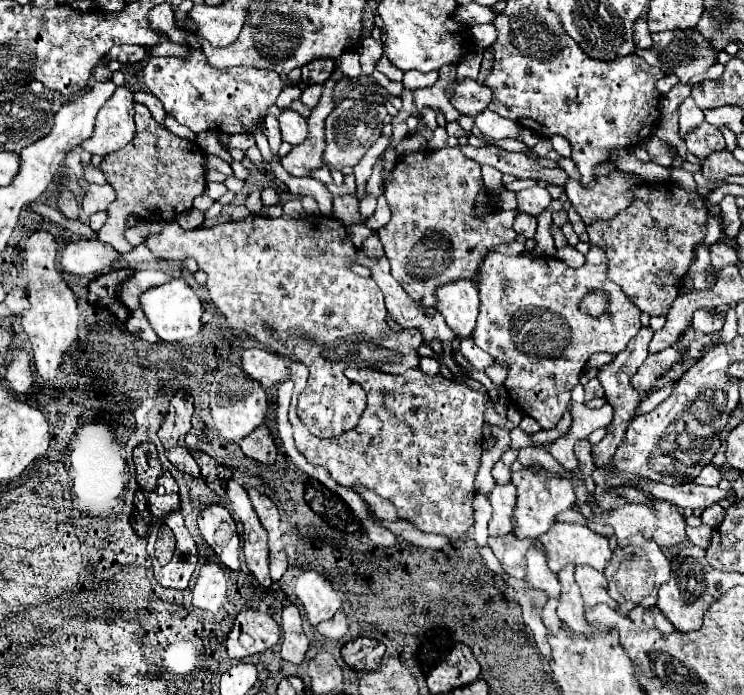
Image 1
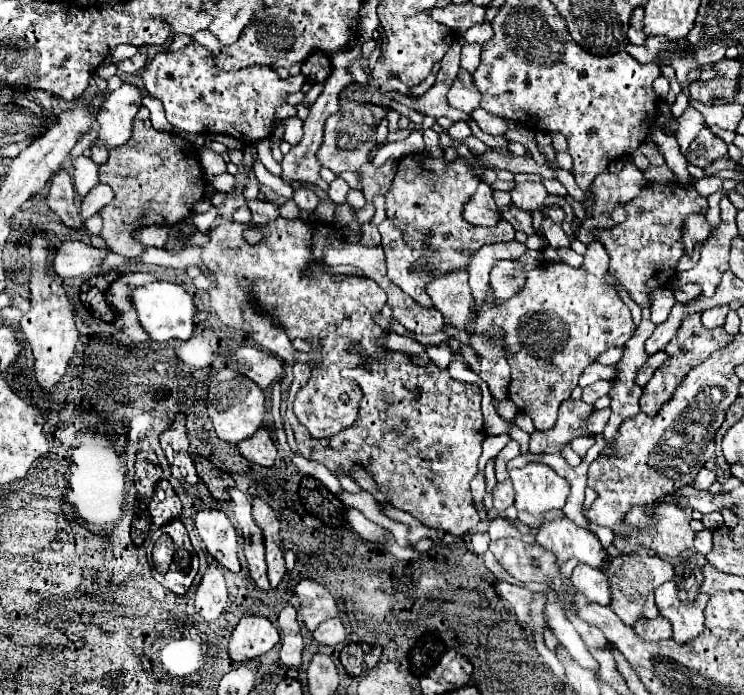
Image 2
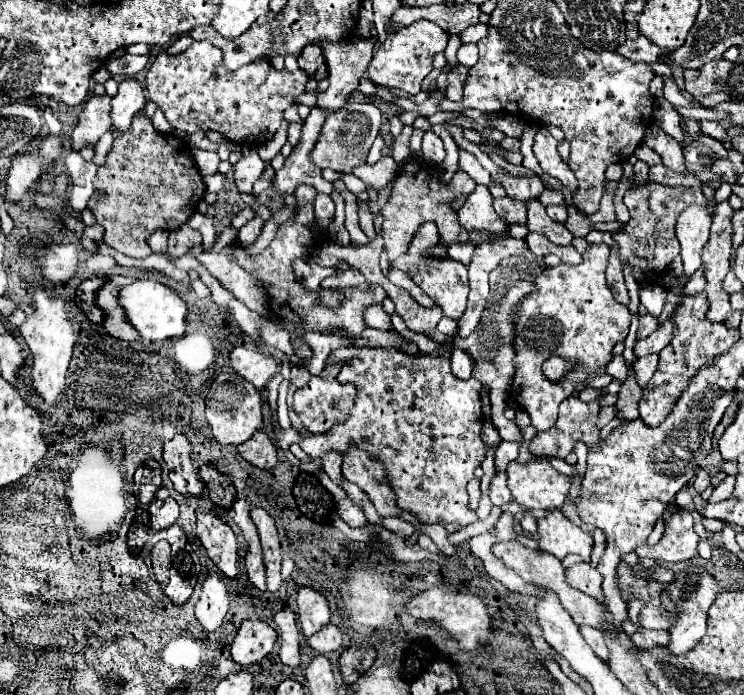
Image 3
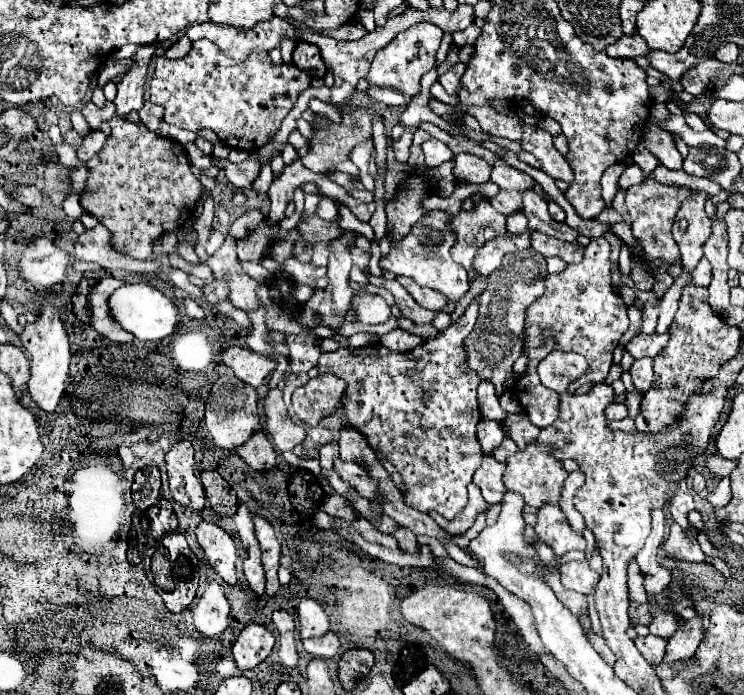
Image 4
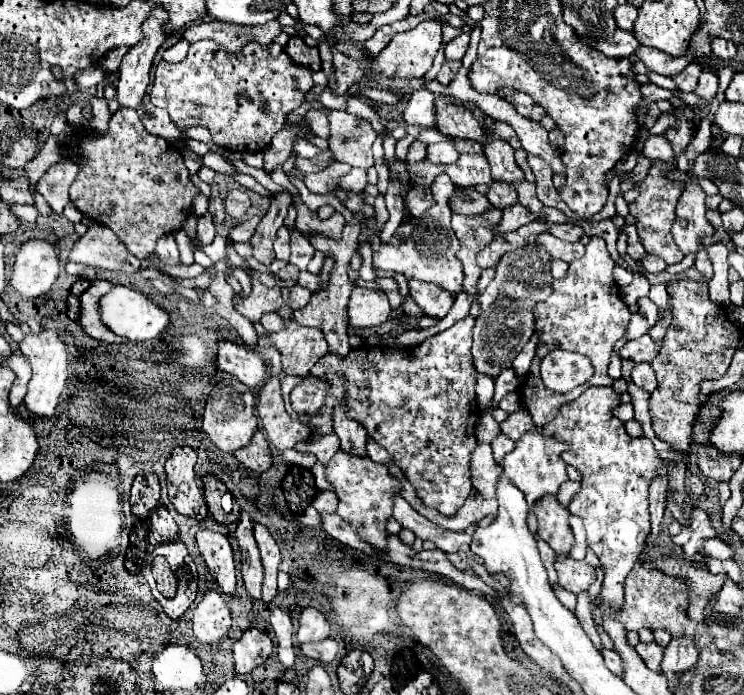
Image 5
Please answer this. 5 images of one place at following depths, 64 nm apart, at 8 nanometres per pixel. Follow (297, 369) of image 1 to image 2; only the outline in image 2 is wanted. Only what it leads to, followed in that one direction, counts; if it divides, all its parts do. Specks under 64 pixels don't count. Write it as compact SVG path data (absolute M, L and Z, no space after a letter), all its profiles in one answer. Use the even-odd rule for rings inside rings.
M388 352L384 362L372 360L370 364L360 364L360 368L346 369L341 372L344 379L358 382L364 394L360 400L358 418L344 432L318 440L308 434L308 430L296 420L292 412L292 400L296 392L308 382L310 366L294 364L292 372L294 372L294 380L290 386L286 416L294 428L294 438L304 458L322 462L332 472L340 468L344 476L348 476L348 470L354 464L362 464L372 474L376 474L380 492L384 492L398 510L412 514L416 520L420 520L428 528L442 528L444 532L460 536L480 522L478 510L470 496L470 480L478 472L476 466L478 466L478 458L482 454L482 442L484 442L484 420L480 410L478 384L458 382L448 374L448 370L440 370L432 362L428 366L416 366L404 352Z

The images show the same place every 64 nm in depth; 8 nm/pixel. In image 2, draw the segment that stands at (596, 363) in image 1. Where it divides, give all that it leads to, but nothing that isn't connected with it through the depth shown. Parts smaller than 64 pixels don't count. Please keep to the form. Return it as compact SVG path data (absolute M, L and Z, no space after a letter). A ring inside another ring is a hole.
M623 347L610 348L606 352L602 353L596 362L602 365L616 364L623 355Z

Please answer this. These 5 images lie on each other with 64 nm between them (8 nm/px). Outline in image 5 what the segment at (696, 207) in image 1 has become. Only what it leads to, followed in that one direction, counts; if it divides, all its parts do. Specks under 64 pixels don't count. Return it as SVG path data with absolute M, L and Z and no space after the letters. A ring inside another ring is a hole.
M654 160L652 168L648 170L648 178L638 186L640 196L630 204L630 214L638 218L636 230L640 236L640 242L644 244L644 250L648 254L656 255L665 260L666 264L676 264L682 261L682 250L676 246L672 238L672 224L674 224L674 208L678 202L678 196L684 190L684 184L678 180L670 180L668 172L676 170L676 164Z

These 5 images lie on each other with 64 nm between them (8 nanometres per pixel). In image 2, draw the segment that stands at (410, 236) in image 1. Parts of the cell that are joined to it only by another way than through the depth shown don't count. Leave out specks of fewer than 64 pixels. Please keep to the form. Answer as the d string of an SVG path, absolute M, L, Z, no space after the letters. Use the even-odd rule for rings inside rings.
M412 154L404 156L398 162L392 186L384 196L386 220L378 224L378 232L382 236L382 248L386 252L388 278L426 308L432 306L432 300L428 300L428 294L424 292L424 280L428 280L428 276L432 274L448 272L448 268L466 268L472 256L464 258L460 256L460 250L468 250L468 254L474 254L484 244L514 240L514 230L522 230L528 236L534 234L530 212L516 206L500 208L500 216L504 220L500 220L496 228L464 224L460 212L472 192L476 192L478 182L480 180L462 158L458 158L454 164L446 164L444 158ZM428 232L432 232L432 240L424 240Z

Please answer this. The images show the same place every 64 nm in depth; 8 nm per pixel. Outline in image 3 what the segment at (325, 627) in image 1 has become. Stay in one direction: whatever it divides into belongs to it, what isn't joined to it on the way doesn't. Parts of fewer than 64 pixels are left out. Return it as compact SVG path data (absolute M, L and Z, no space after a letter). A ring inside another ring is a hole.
M328 624L328 626L322 628L316 636L310 636L310 638L306 640L306 644L308 644L316 654L330 654L330 652L340 650L340 646L342 646L342 632L340 632L334 624Z

